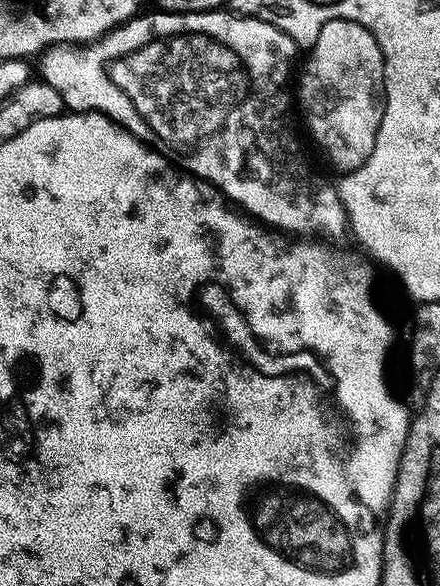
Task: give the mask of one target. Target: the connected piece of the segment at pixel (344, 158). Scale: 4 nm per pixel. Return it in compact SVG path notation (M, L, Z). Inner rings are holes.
M333 19L321 27L317 43L306 50L303 70L297 73L297 109L303 112L303 121L311 132L319 149L331 160L331 165L340 174L352 173L373 155L377 135L381 131L381 119L387 106L385 83L383 82L383 52L377 39L359 23L345 19Z

